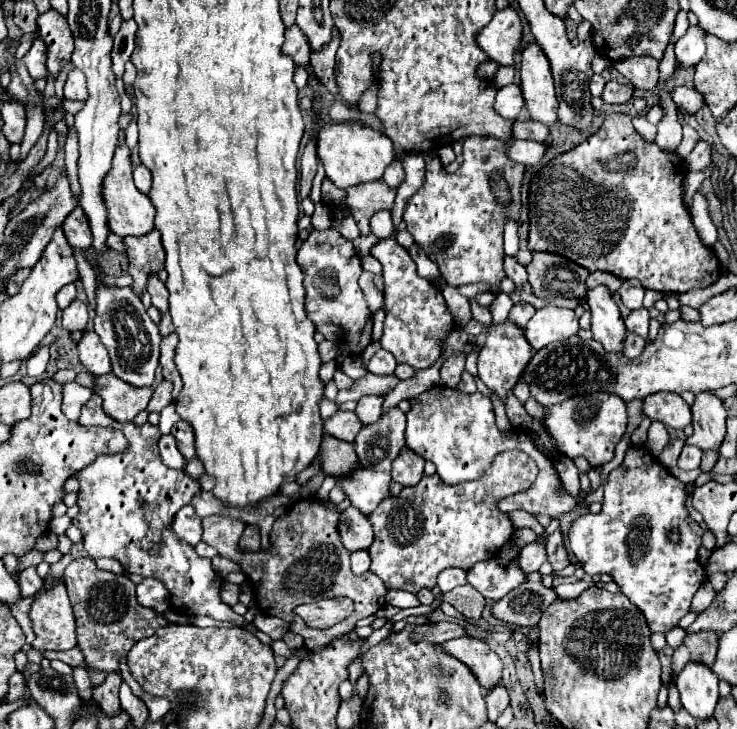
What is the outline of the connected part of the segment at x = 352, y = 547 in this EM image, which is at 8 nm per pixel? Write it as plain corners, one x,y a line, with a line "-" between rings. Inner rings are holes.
349,506
347,510
341,512
337,528
339,528
339,536
343,540
343,546
349,552
367,550
373,542
371,522
355,506

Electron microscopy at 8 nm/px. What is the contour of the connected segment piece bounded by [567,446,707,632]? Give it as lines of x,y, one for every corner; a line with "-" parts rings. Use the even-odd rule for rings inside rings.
631,446
631,448
627,450
627,456
625,456
625,460
623,460
623,466
615,468
615,470
609,474
607,484
605,484
603,510
601,510
597,516
579,516
579,518
573,522
571,530
569,530
569,542
567,542
567,546
569,546
569,550
575,554
577,562
583,566
583,570
585,570
587,574
609,574
609,576
613,578
613,582
619,586
619,590
643,612
643,616
645,616
645,620
647,620
651,632
669,632
671,628
675,628
675,624
689,612
689,604
691,604
691,598
695,596
697,588
707,580
705,568
703,568
703,564
701,564
699,558
697,558
697,550
699,550
699,546
701,546
701,536
695,534
695,532
689,528
689,524
687,524
685,484
679,482
677,478
673,478
673,476
667,472
667,468
663,468
645,448
637,448
637,446
-
673,526
677,526
677,528
681,530
681,542
679,542
679,544
673,544
673,542
667,540
667,534
669,534
669,530
671,530

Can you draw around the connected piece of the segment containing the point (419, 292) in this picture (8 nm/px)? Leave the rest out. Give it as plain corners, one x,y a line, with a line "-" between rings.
395,236
379,240
371,254
383,266
385,280
385,332
381,338
381,348
391,352
399,364
409,364
417,370
429,368
441,356
443,340
455,328
455,320
445,306
445,300
437,286
417,274
417,266
409,252
395,242

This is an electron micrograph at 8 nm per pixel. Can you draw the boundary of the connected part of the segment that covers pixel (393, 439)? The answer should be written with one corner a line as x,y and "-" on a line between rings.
391,408
379,422
361,428
353,446
365,468
391,472
391,462
405,446
405,414
399,408

